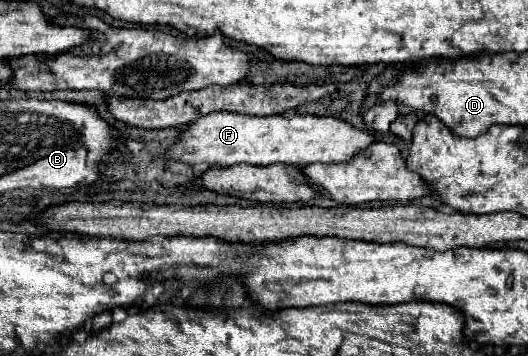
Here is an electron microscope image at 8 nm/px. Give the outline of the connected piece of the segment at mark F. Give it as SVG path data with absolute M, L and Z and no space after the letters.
M217 111L209 113L183 133L181 143L169 151L167 157L179 159L191 165L217 165L229 167L235 163L249 165L273 165L287 163L305 167L311 163L341 163L349 161L359 151L367 149L375 137L357 129L347 121L335 117L315 117L315 115L269 115L269 117L253 117L245 113Z

